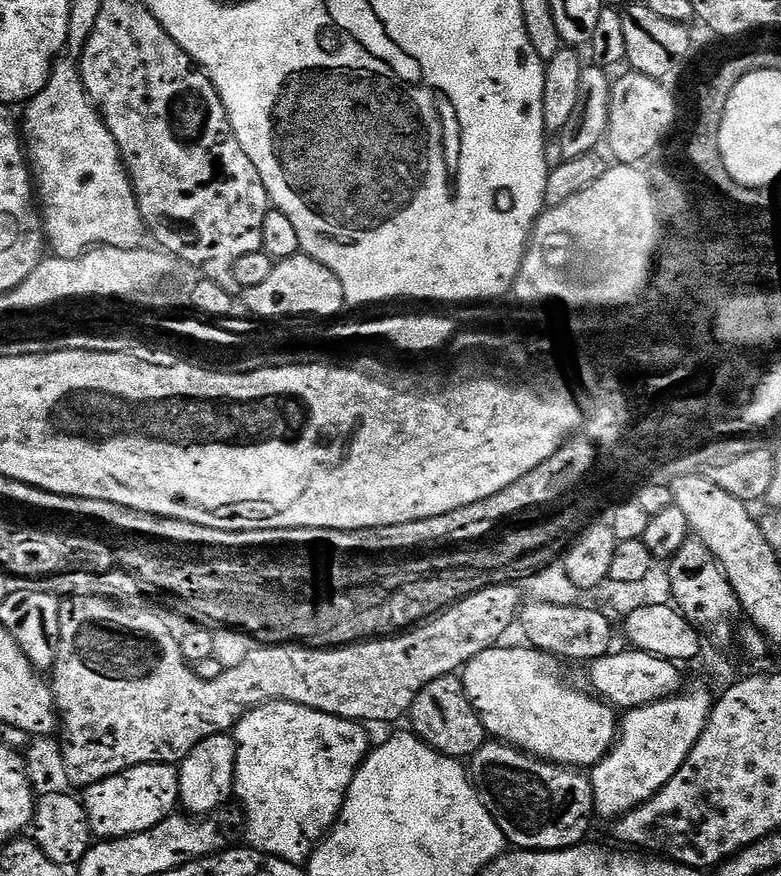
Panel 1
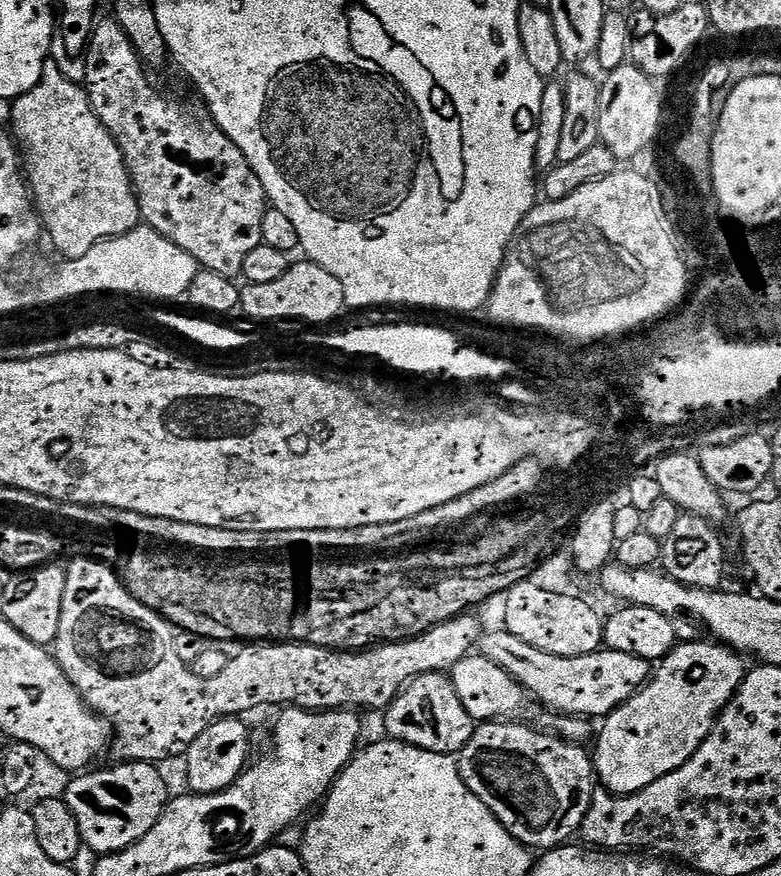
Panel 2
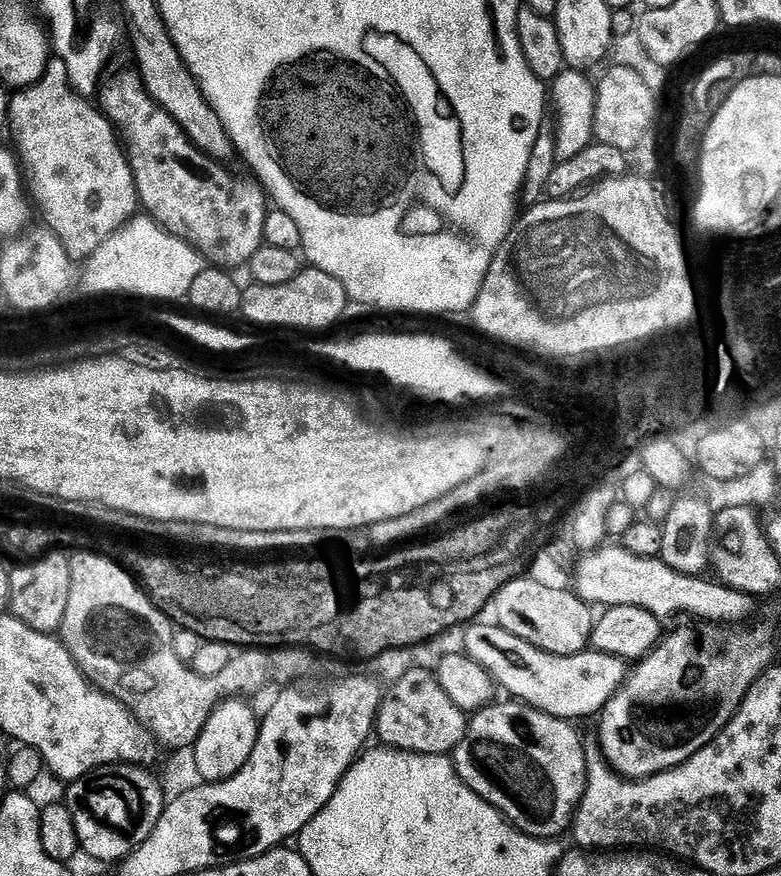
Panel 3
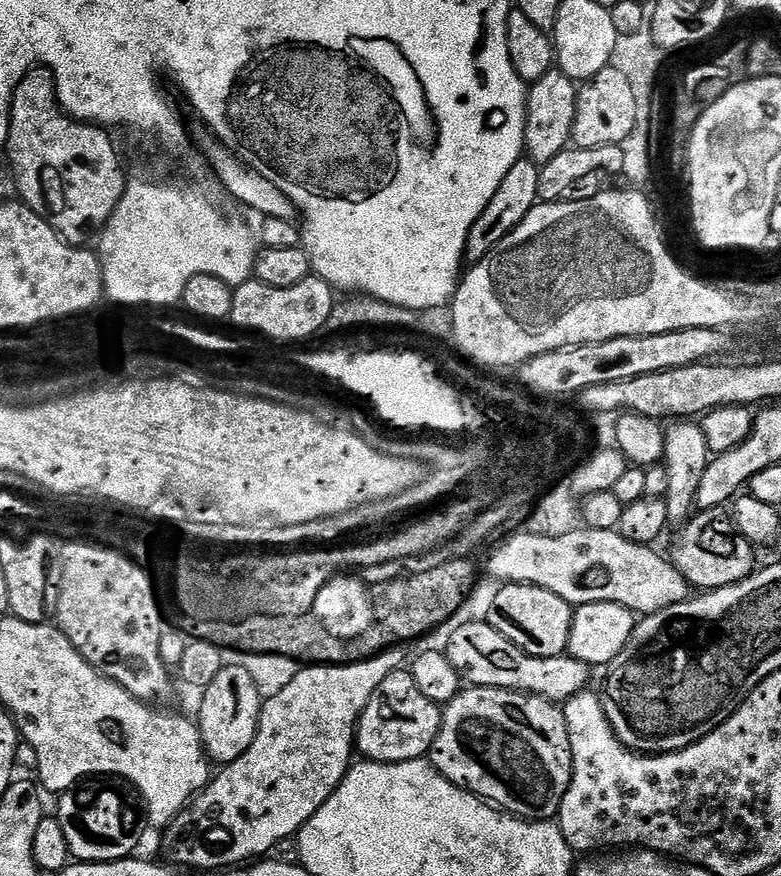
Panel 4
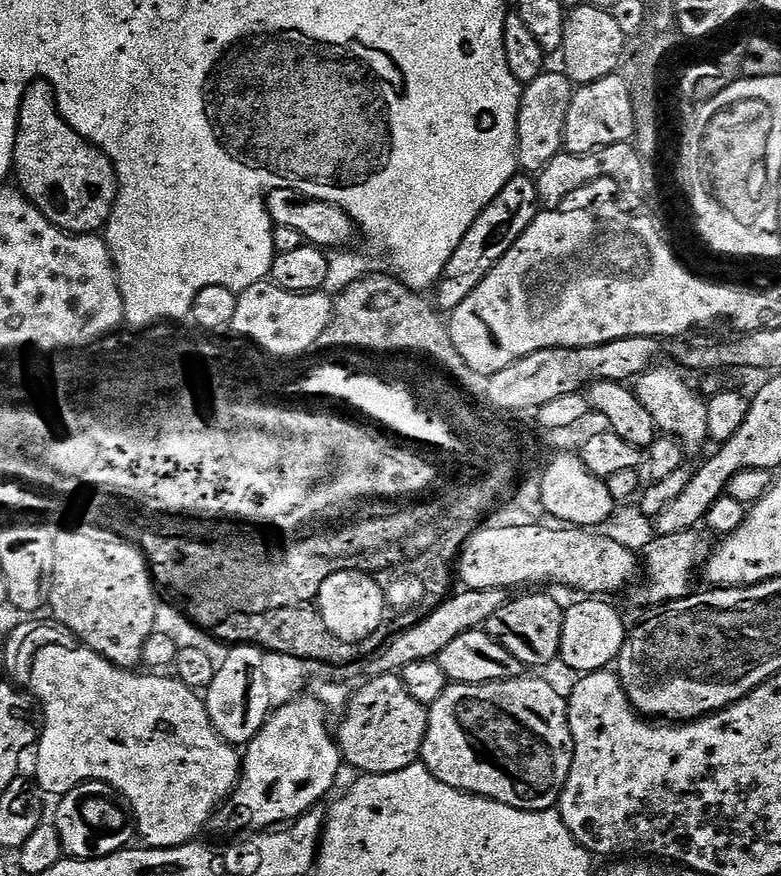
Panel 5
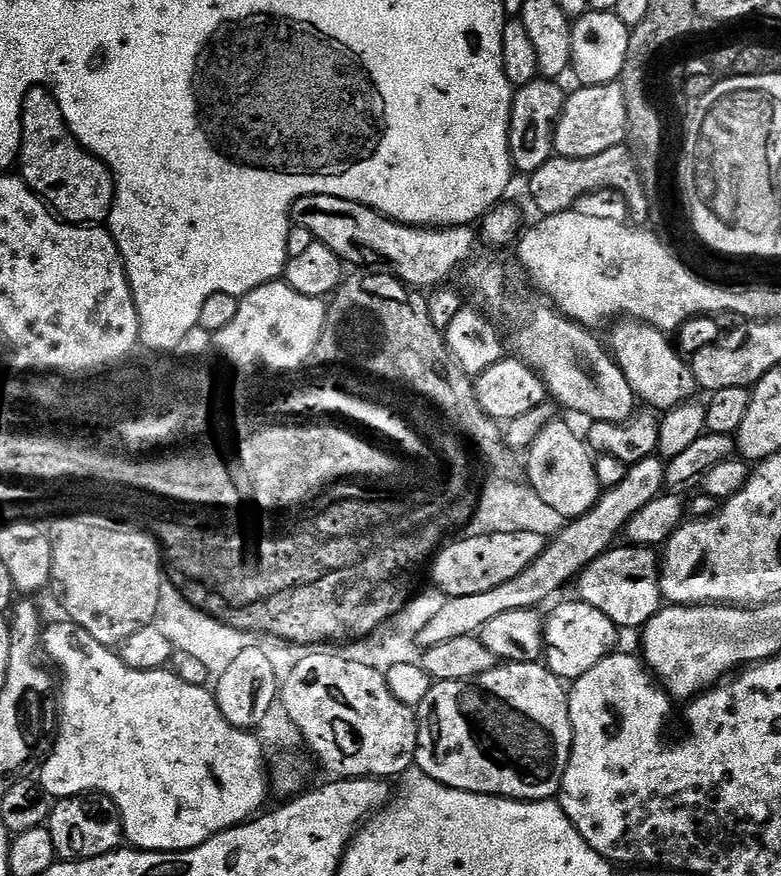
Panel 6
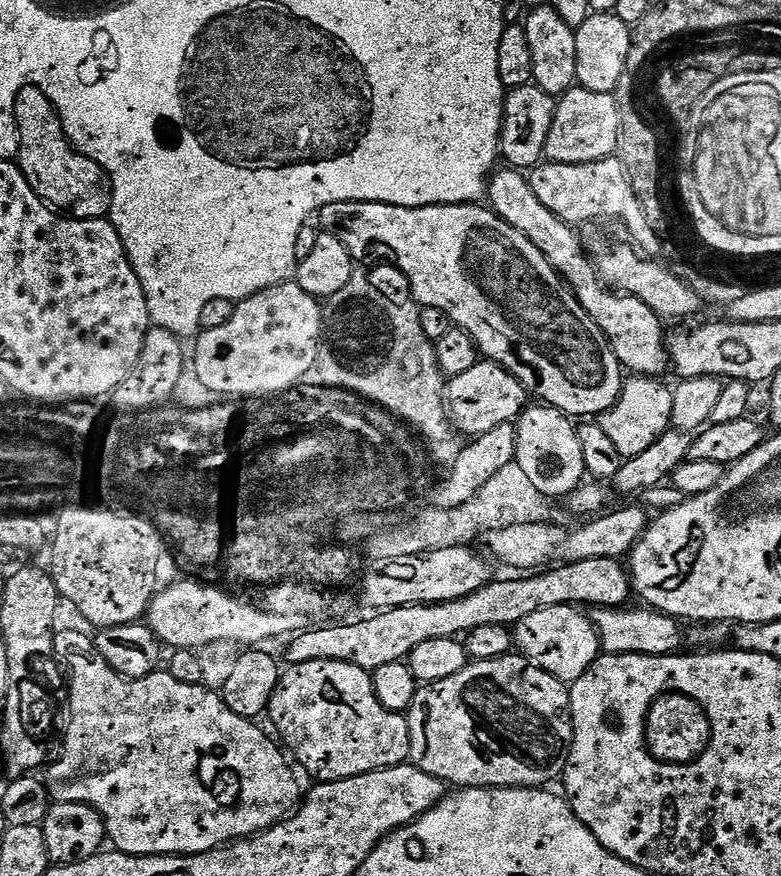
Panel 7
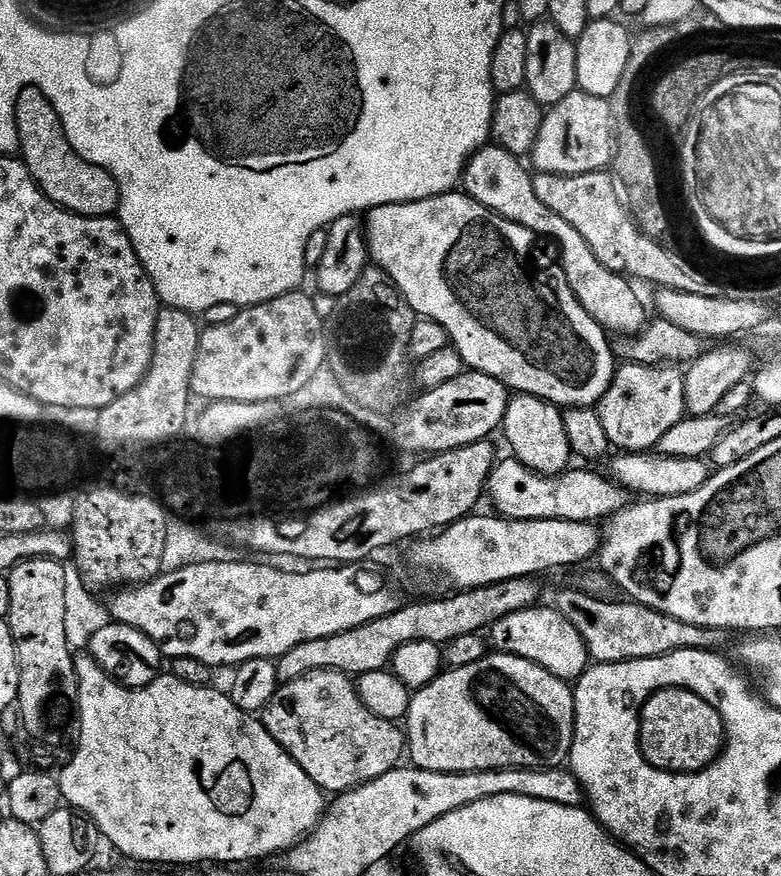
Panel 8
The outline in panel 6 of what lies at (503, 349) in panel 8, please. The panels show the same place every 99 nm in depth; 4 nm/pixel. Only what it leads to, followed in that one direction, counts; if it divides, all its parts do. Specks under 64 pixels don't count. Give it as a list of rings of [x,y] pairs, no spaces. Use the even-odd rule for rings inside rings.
[[[300,196],[292,204],[290,213],[291,219],[296,224],[306,226],[310,230],[313,241],[317,244],[330,246],[334,254],[338,254],[341,260],[352,266],[364,266],[371,258],[372,252],[377,252],[385,260],[387,267],[395,275],[399,276],[405,284],[417,290],[431,290],[437,286],[444,286],[455,274],[456,268],[460,268],[472,256],[472,251],[478,245],[478,236],[471,227],[461,226],[459,228],[413,228],[410,224],[399,224],[396,220],[391,220],[389,216],[384,216],[380,212],[375,212],[370,206],[350,202],[346,198],[334,198],[333,196]],[[488,268],[480,280],[480,292],[484,300],[504,316],[508,323],[507,335],[510,348],[523,364],[528,364],[540,375],[547,395],[561,409],[581,412],[589,421],[625,424],[632,419],[638,408],[638,401],[626,374],[617,366],[607,347],[600,345],[597,333],[571,320],[559,308],[553,306],[543,295],[531,294],[525,300],[512,300],[504,285],[504,272],[500,268]],[[512,335],[512,340],[511,336]],[[553,396],[553,397],[552,397]],[[564,407],[564,408],[563,408]]]

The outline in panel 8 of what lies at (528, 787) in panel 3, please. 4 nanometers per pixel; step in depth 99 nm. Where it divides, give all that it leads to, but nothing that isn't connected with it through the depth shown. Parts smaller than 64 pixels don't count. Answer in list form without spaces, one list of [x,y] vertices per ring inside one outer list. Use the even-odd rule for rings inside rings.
[[[493,651],[491,654],[487,654],[480,661],[474,662],[470,666],[462,666],[461,668],[451,668],[441,671],[440,675],[435,676],[430,683],[424,688],[419,689],[413,695],[410,706],[408,707],[408,714],[406,717],[406,752],[410,757],[412,755],[411,763],[415,767],[421,768],[422,770],[430,770],[431,772],[481,772],[482,770],[494,770],[495,768],[558,768],[561,767],[567,761],[570,750],[572,749],[572,727],[576,721],[576,711],[574,710],[574,688],[569,681],[559,680],[554,674],[550,674],[550,670],[546,670],[542,666],[538,666],[534,662],[530,662],[526,658],[518,658],[517,656],[511,656],[505,652]]]

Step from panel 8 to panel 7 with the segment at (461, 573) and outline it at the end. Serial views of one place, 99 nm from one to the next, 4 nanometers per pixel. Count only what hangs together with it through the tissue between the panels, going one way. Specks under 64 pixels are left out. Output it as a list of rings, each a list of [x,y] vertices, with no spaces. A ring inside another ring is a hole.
[[[635,507],[620,508],[617,512],[605,511],[589,519],[589,524],[584,524],[581,528],[572,528],[569,532],[560,528],[559,523],[509,526],[502,530],[494,530],[487,533],[487,551],[493,561],[501,560],[512,568],[524,568],[520,570],[540,570],[557,562],[568,564],[584,559],[620,560],[631,553],[632,547],[643,538],[644,531],[650,527],[649,513],[643,507]]]

